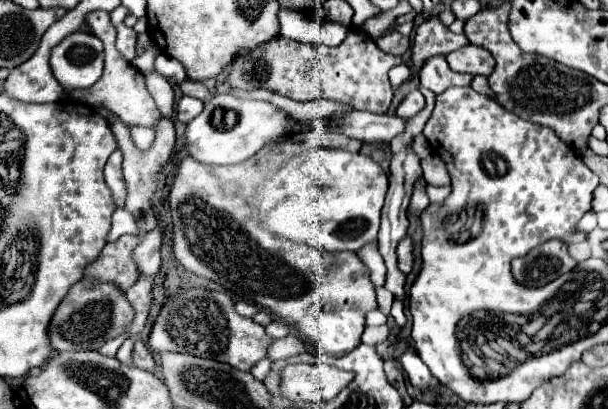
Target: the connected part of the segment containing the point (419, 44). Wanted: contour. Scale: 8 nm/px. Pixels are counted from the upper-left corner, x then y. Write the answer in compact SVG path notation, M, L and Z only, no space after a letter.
M435 17L423 21L417 29L415 29L415 37L411 43L411 61L409 61L409 79L419 77L421 67L427 63L427 59L437 57L437 55L449 55L451 51L457 51L461 47L465 47L469 41L465 39L465 35L455 35L449 31L449 27L445 27L441 21L437 21Z

